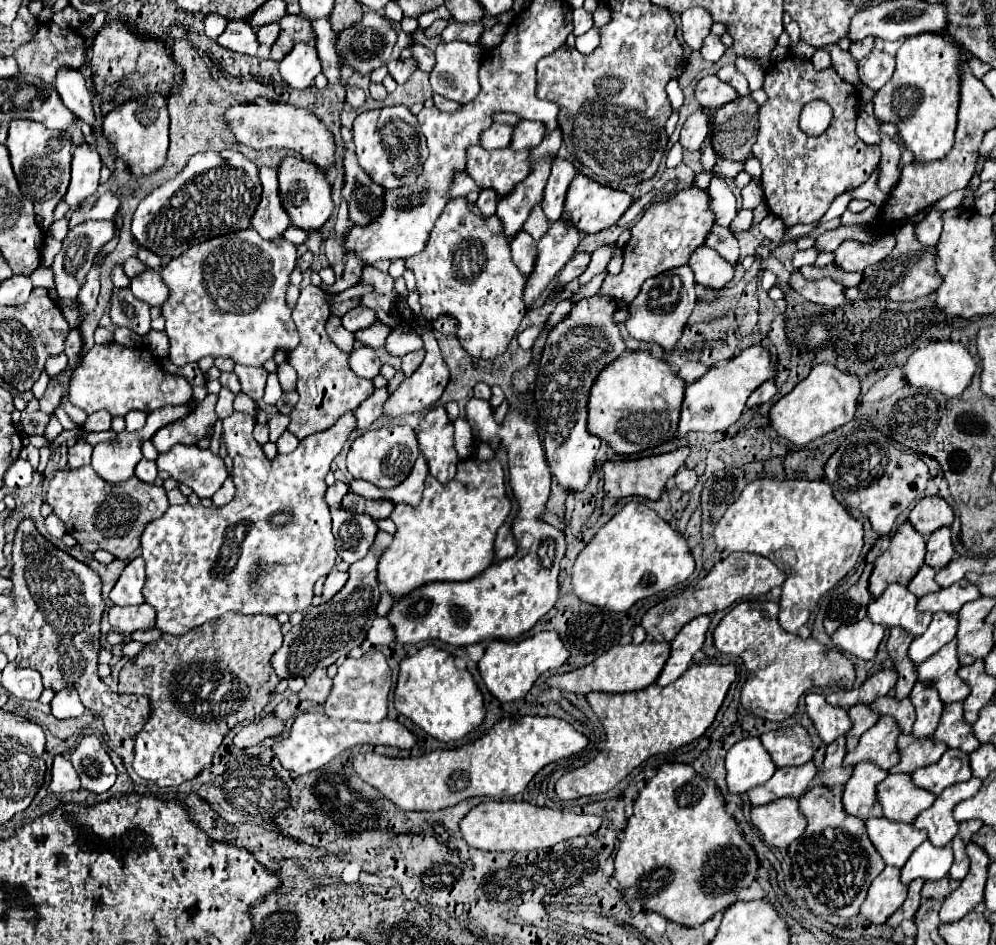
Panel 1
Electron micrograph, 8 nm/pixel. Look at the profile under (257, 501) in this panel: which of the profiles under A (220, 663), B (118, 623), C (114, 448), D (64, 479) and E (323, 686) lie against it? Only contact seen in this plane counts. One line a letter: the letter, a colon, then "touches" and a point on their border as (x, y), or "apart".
A: touches (217, 618)
B: touches (154, 610)
C: apart
D: touches (149, 522)
E: apart

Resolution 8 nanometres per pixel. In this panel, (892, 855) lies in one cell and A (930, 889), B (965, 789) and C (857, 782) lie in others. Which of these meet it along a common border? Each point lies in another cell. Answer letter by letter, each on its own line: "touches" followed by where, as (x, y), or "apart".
A: apart
B: touches (921, 829)
C: touches (873, 817)

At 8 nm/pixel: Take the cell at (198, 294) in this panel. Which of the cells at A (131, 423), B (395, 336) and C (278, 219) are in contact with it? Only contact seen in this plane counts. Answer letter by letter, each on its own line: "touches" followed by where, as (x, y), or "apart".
A: apart
B: apart
C: touches (262, 236)

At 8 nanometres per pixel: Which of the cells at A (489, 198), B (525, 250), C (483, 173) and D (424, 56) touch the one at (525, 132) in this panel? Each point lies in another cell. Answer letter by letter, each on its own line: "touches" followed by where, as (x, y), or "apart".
A: apart
B: apart
C: touches (518, 149)
D: apart

